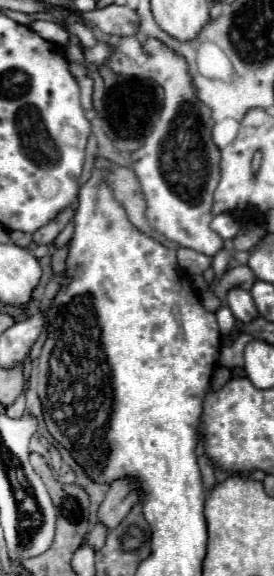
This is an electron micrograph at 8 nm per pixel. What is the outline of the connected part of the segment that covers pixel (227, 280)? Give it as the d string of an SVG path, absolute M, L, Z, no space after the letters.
M236 266L236 268L230 268L230 270L222 276L222 280L220 280L216 286L212 286L212 290L214 290L214 294L216 294L220 300L224 300L224 298L226 298L226 292L228 292L230 288L240 286L240 288L244 288L244 290L250 290L256 280L258 280L256 274L254 274L248 266Z

